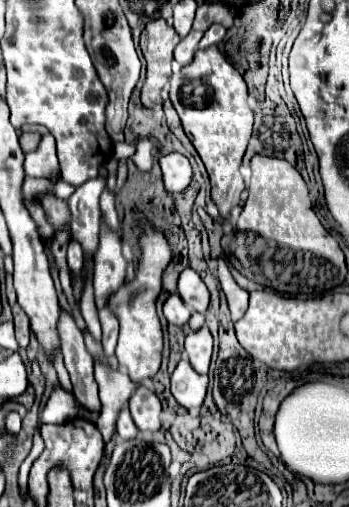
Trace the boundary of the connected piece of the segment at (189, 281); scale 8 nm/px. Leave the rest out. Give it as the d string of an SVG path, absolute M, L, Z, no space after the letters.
M185 268L179 276L179 296L195 312L205 314L209 308L209 290L199 274L191 268Z

